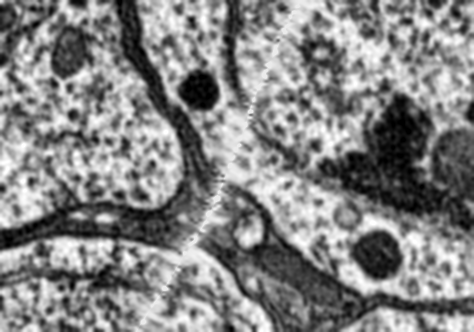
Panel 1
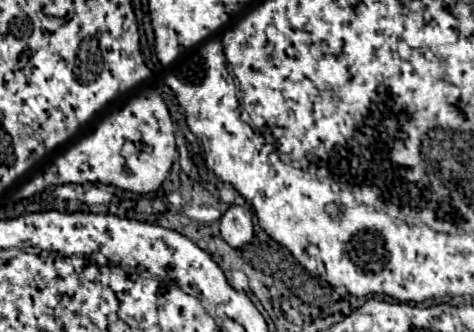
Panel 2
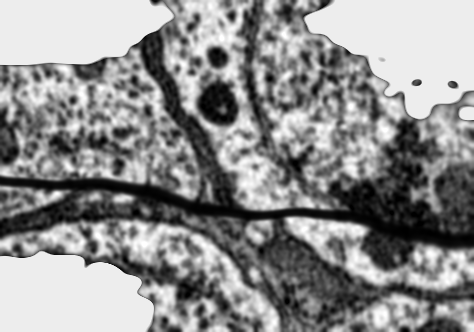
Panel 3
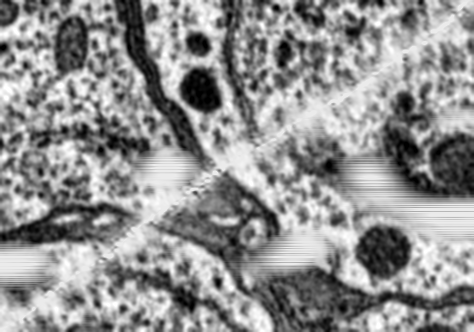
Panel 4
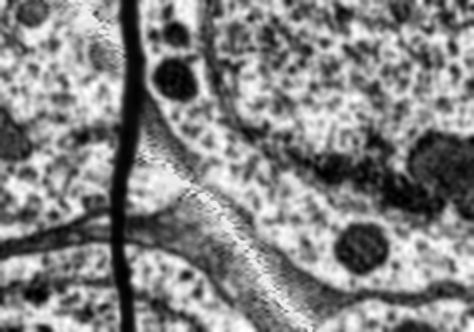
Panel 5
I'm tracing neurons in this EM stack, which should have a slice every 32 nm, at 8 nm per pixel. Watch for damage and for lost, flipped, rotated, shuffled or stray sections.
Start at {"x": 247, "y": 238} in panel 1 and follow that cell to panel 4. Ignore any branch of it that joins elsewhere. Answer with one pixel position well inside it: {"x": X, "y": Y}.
{"x": 254, "y": 235}

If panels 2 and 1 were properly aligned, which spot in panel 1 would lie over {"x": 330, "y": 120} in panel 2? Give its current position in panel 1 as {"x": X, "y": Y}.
{"x": 346, "y": 130}

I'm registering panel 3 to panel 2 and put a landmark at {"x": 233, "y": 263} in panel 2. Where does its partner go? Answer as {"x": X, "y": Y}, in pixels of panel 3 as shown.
{"x": 252, "y": 261}

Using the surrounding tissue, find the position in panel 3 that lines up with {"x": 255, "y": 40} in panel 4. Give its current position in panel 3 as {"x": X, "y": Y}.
{"x": 276, "y": 49}

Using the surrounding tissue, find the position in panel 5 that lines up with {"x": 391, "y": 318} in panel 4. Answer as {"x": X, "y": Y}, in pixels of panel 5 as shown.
{"x": 369, "y": 316}

